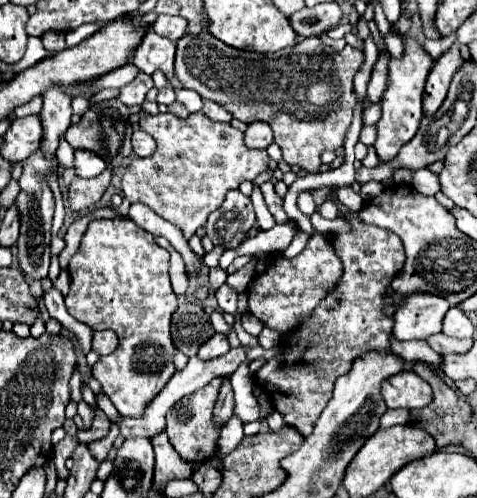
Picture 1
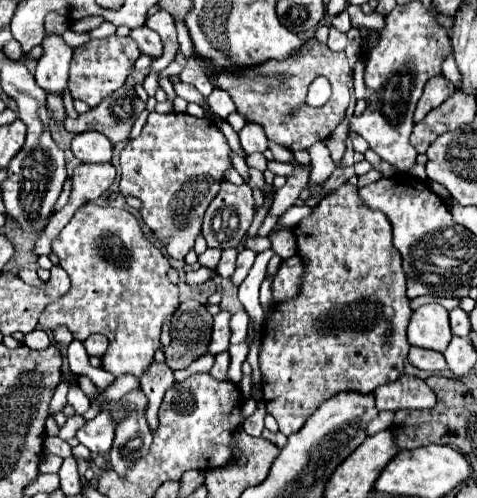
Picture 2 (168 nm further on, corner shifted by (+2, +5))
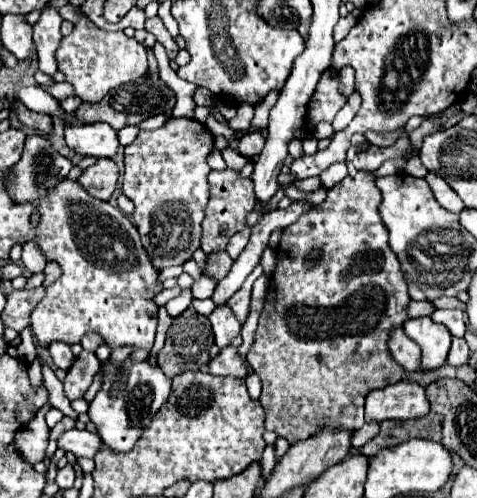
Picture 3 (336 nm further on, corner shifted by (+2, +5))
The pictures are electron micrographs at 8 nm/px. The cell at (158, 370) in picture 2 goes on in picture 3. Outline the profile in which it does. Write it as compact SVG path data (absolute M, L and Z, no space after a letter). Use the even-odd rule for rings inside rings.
M160 306L158 310L158 326L151 355L148 357L148 362L157 362L157 354L163 348L166 340L168 327L171 326L173 318L169 316L165 306Z

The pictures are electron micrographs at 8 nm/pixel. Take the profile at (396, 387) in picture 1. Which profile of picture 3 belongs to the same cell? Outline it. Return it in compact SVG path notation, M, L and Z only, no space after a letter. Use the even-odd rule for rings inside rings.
M397 382L379 390L373 390L365 398L365 420L413 420L423 418L429 412L425 388L415 382Z

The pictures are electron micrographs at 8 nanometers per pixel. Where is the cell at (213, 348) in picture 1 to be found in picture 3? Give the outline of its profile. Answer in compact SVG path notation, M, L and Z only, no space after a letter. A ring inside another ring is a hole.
M225 304L225 306L217 306L211 314L209 314L211 326L213 326L213 334L215 334L215 344L219 348L225 348L231 344L231 340L241 332L241 322L237 320L237 316L233 314L233 310Z

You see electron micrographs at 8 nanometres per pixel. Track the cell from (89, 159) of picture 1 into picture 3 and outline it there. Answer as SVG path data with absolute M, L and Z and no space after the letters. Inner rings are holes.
M73 124L65 128L65 140L81 156L113 158L119 150L117 132L107 124Z

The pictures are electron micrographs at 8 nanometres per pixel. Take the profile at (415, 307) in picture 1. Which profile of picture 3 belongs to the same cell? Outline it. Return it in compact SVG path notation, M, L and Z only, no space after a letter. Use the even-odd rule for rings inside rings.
M409 318L405 324L403 324L405 332L409 338L413 338L419 348L421 348L421 370L423 372L431 372L431 370L437 370L445 364L447 360L447 352L449 352L449 346L451 346L451 334L447 328L443 328L441 324L435 324L431 318Z

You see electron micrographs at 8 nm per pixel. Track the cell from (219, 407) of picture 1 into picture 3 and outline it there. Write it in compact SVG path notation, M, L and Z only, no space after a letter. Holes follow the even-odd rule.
M227 346L223 348L211 362L209 362L209 372L215 376L235 376L235 378L247 378L247 368L243 358L239 356L237 348Z

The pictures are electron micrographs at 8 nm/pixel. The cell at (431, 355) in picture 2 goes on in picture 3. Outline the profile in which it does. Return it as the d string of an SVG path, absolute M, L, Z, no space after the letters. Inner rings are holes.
M403 326L395 328L391 332L391 338L389 338L389 354L393 356L393 360L403 366L405 373L402 377L403 381L408 381L407 374L409 372L420 371L421 362L419 362L419 356L421 356L421 350L419 346L415 346L415 342L411 342L411 338L407 338Z

